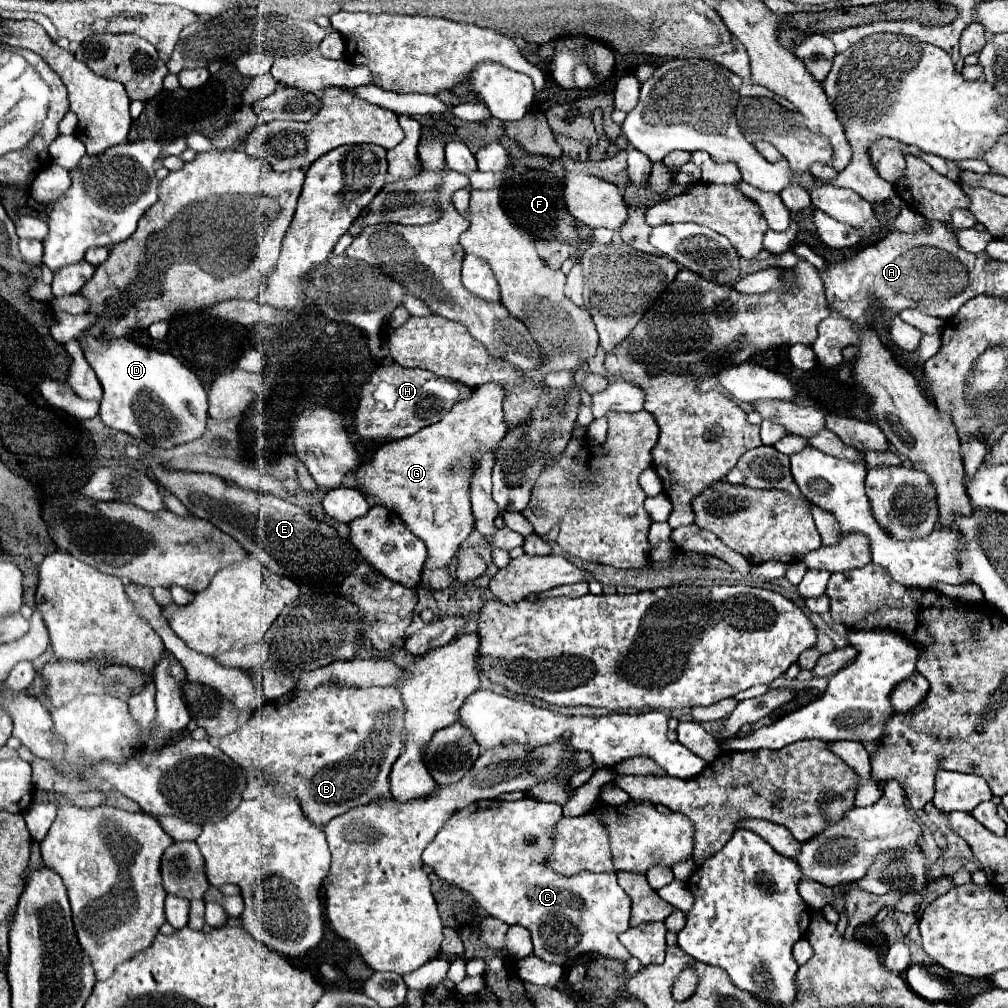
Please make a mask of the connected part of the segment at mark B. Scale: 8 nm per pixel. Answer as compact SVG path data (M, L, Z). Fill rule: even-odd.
M317 688L313 692L291 690L277 700L269 700L253 714L245 726L219 740L219 748L239 766L255 766L261 774L277 780L279 792L295 792L305 816L319 826L337 818L351 808L365 806L379 798L391 798L389 772L401 756L403 742L401 694L397 688Z

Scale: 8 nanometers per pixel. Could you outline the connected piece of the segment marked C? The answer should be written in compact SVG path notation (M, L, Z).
M539 800L487 802L487 806L473 804L447 820L447 824L433 838L433 842L423 850L423 862L431 866L441 880L447 880L449 884L455 884L461 890L469 892L489 916L495 916L507 924L519 924L527 928L535 946L533 954L543 962L565 966L567 962L573 962L579 956L587 954L627 962L631 954L619 942L619 934L629 928L631 898L617 884L617 874L581 872L577 876L565 878L541 864L545 852L549 852L551 826L561 816L561 806Z

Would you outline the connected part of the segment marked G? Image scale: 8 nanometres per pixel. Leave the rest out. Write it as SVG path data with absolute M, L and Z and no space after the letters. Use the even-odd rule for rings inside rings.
M489 382L473 388L471 396L467 400L459 400L453 404L453 408L433 426L427 426L419 430L417 434L401 440L393 440L383 444L373 460L361 468L357 468L357 480L363 484L363 490L377 498L377 504L399 512L401 520L409 526L413 534L417 534L429 550L429 560L423 570L423 580L431 590L447 588L449 586L449 574L445 570L449 558L455 554L459 544L469 536L473 530L473 512L469 504L469 472L473 470L473 452L477 448L497 448L499 440L503 440L507 432L507 424L503 418L503 400L505 400L505 388L501 384Z

